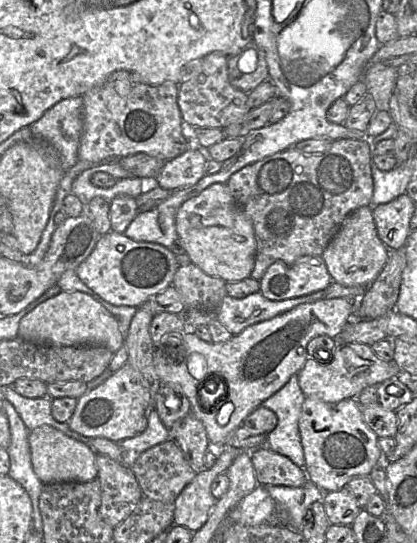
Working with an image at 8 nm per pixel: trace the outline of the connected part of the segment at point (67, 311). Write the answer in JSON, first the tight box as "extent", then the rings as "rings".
{"extent":[18,290,125,353],"rings":[[[63,290],[36,306],[20,320],[18,337],[45,345],[99,345],[112,353],[124,345],[125,339],[113,315],[90,295],[80,291]]]}

